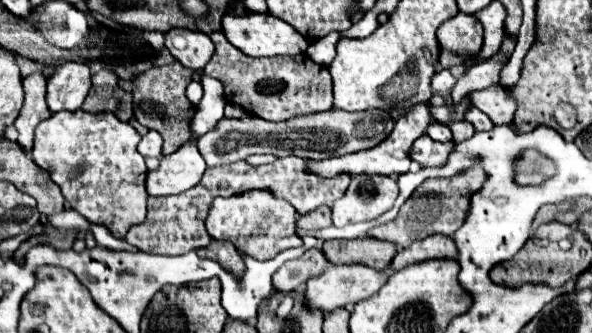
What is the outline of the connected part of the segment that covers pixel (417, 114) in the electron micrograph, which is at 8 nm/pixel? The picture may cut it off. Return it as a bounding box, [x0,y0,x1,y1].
[306,104,430,178]

